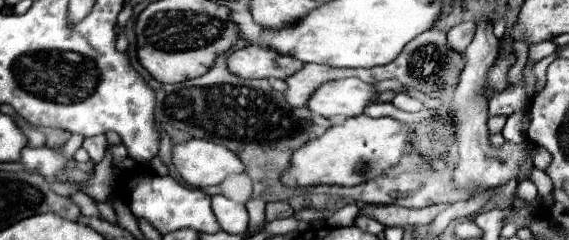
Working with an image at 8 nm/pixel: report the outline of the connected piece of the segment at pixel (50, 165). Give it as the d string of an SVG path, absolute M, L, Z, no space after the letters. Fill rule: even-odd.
M74 134L64 146L60 146L60 150L54 150L54 148L48 148L48 146L42 146L42 148L24 148L22 150L22 164L26 168L32 168L32 170L38 170L42 176L46 176L48 180L52 176L56 176L68 160L74 158L76 150L82 146L82 136Z

